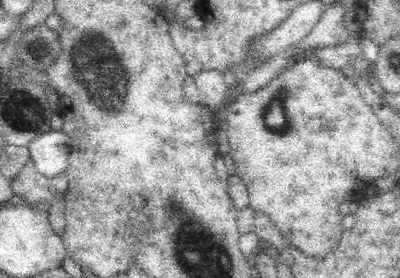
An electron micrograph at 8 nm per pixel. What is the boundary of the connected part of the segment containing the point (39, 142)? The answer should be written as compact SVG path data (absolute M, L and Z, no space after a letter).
M50 129L31 140L26 149L34 169L52 179L67 168L67 160L71 153L70 138L63 130Z

